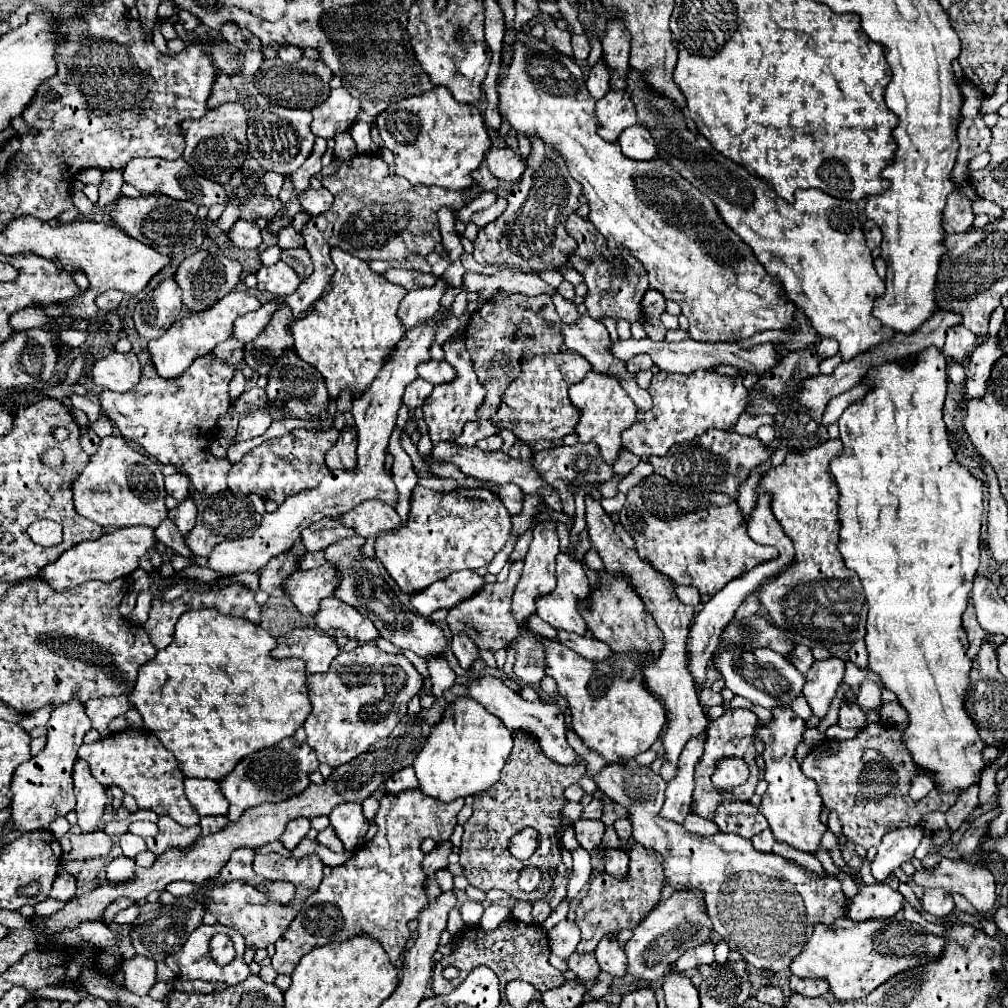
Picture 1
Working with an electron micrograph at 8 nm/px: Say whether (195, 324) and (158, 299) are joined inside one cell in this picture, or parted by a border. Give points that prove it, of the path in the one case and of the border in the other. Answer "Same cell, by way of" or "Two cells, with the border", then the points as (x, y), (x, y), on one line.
Two cells, with the border (148, 342), (159, 339), (176, 322)

